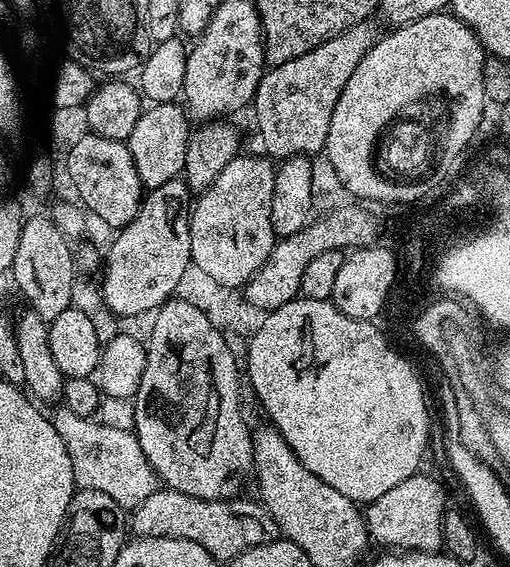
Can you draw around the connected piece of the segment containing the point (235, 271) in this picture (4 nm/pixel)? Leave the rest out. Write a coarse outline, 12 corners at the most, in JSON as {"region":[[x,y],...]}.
{"region":[[238,155],[196,198],[192,264],[241,287],[275,244],[268,156]]}

